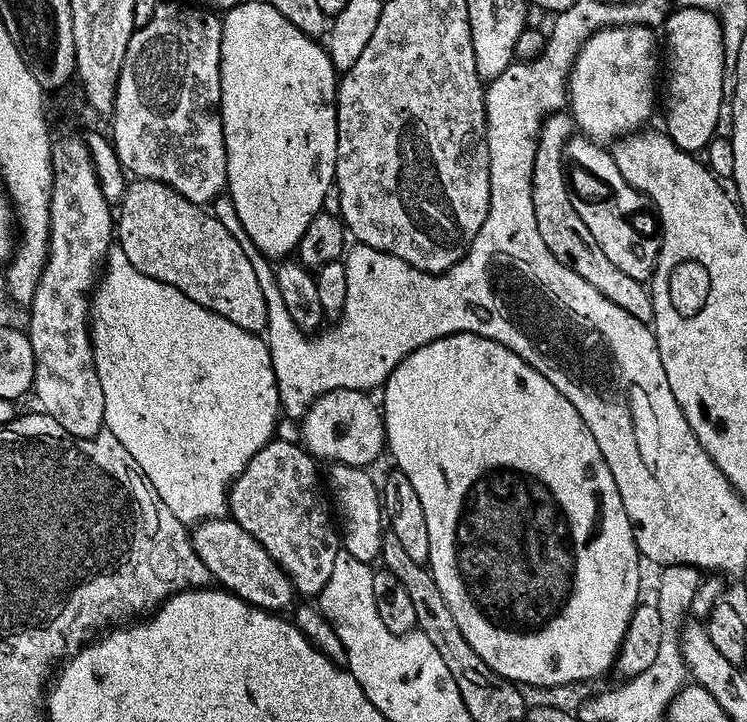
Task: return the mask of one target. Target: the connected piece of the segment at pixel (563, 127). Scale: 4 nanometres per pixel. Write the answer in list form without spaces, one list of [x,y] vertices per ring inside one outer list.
[[[567,111],[553,112],[544,118],[540,125],[540,137],[536,143],[534,154],[534,174],[532,175],[532,197],[534,198],[534,219],[538,221],[538,234],[542,234],[542,242],[550,246],[550,254],[562,262],[578,278],[586,278],[602,298],[610,298],[614,306],[622,306],[629,314],[634,314],[638,322],[651,325],[656,319],[652,305],[652,293],[641,281],[627,276],[618,270],[610,258],[594,242],[586,222],[578,218],[578,210],[574,210],[574,202],[568,177],[566,175],[566,145],[573,135],[574,121]]]

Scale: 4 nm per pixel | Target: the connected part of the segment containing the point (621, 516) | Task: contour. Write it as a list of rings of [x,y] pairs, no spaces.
[[[459,332],[446,338],[438,338],[418,350],[414,350],[392,373],[388,375],[387,380],[382,385],[382,415],[384,418],[384,438],[386,441],[387,451],[392,452],[392,460],[395,467],[406,478],[410,478],[414,486],[418,499],[422,502],[422,511],[426,513],[426,530],[430,533],[430,554],[428,555],[427,569],[431,572],[434,582],[438,582],[438,590],[442,590],[442,598],[446,598],[446,606],[450,606],[450,614],[454,614],[454,622],[458,622],[458,630],[462,630],[462,638],[474,646],[474,654],[490,666],[502,678],[512,681],[517,686],[524,684],[533,684],[536,688],[556,688],[559,684],[576,684],[579,680],[592,680],[595,676],[603,674],[607,668],[611,669],[616,663],[616,653],[620,650],[620,643],[628,629],[628,623],[632,620],[632,615],[636,612],[636,606],[641,599],[640,596],[640,564],[642,557],[636,548],[636,539],[632,533],[632,523],[626,514],[626,506],[622,506],[622,494],[618,494],[618,486],[614,486],[614,474],[610,474],[610,466],[606,466],[606,458],[602,458],[602,450],[598,450],[598,442],[594,442],[594,434],[590,434],[590,426],[582,422],[582,414],[570,406],[570,398],[566,398],[560,393],[552,383],[538,370],[534,370],[525,360],[518,358],[514,350],[494,342],[490,338],[482,338],[478,334],[469,332]]]

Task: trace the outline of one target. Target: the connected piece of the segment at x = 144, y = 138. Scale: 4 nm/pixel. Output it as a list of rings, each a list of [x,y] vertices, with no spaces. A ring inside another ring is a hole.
[[[157,3],[154,10],[154,18],[146,22],[146,26],[133,31],[130,42],[126,46],[126,58],[122,62],[122,70],[116,87],[116,101],[112,104],[112,132],[110,139],[113,148],[116,149],[120,164],[125,173],[141,180],[157,180],[164,183],[186,198],[190,203],[199,206],[208,206],[215,201],[227,189],[228,179],[226,178],[226,146],[222,134],[222,118],[220,117],[220,47],[222,46],[222,20],[215,11],[207,7],[191,8],[188,4],[164,4]]]

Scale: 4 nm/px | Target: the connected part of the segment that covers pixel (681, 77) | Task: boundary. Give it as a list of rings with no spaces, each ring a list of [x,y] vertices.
[[[677,7],[663,25],[662,32],[668,35],[668,109],[664,112],[664,120],[668,123],[666,135],[682,150],[700,154],[717,135],[720,111],[726,108],[722,26],[718,16],[706,9]]]

